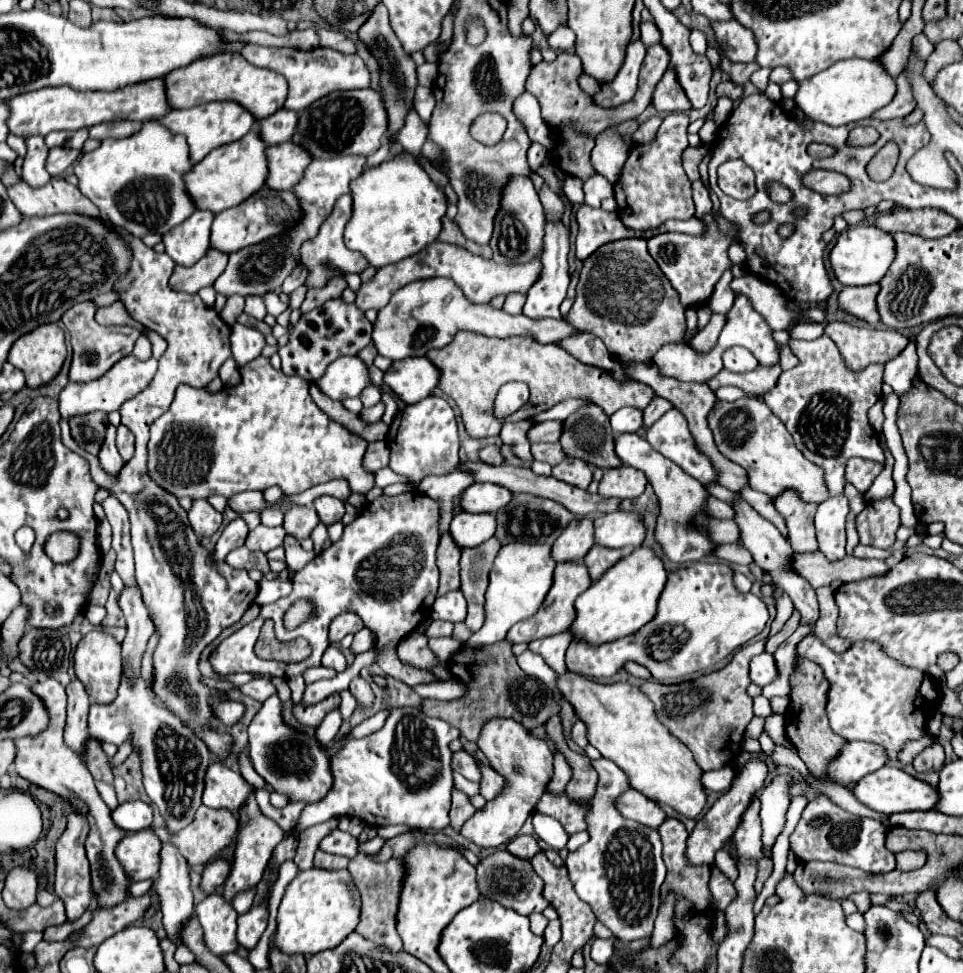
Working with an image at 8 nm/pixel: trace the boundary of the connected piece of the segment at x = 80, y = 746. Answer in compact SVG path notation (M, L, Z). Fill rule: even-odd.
M72 680L66 686L68 694L68 720L64 730L64 740L70 748L76 752L84 752L84 744L88 740L88 708L90 708L90 696L86 688L80 684L80 680Z

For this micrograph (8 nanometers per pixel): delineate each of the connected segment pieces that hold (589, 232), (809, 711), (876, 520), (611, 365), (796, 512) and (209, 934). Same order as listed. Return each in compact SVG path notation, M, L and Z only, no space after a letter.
M580 206L576 212L580 230L576 236L576 252L578 258L584 260L588 258L596 248L600 248L606 242L620 240L620 238L650 238L653 231L636 232L630 228L624 228L620 224L620 216L616 212L604 212L604 210L594 210L590 206Z
M798 658L796 672L792 674L792 694L790 694L790 706L786 710L786 736L788 740L796 746L798 756L804 760L804 764L812 772L822 772L826 770L828 760L832 760L844 740L840 740L838 734L834 734L828 726L828 716L826 716L826 692L830 684L822 676L822 668L810 660Z
M892 496L884 500L868 500L864 510L856 516L856 530L860 544L874 548L890 548L900 528L900 508L896 508Z
M582 332L580 336L572 336L572 340L560 340L556 344L560 348L568 350L580 362L584 362L588 366L596 366L596 368L612 374L612 378L616 378L616 380L622 380L622 382L631 380L624 374L624 370L618 370L618 362L612 360L604 342L590 332Z
M788 490L774 500L774 508L786 520L788 540L792 544L792 550L798 554L816 552L818 550L816 528L812 524L816 504L806 504L800 500L800 496L796 492Z
M210 894L196 906L196 916L204 928L204 942L206 946L224 956L234 952L236 942L236 910L222 894Z

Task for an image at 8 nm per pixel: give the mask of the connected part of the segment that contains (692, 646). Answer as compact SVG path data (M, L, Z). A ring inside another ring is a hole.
M690 562L668 576L666 588L658 600L658 612L644 628L602 646L588 646L582 644L582 640L573 639L566 652L566 666L570 672L588 678L608 678L626 662L634 660L646 666L654 680L682 678L706 670L730 656L758 636L766 622L768 608L762 598L738 592L732 584L732 570L728 566Z

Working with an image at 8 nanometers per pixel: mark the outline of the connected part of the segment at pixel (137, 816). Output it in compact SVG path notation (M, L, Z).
M124 802L116 810L112 810L112 820L116 820L118 828L126 832L146 830L152 824L152 808L146 802Z

